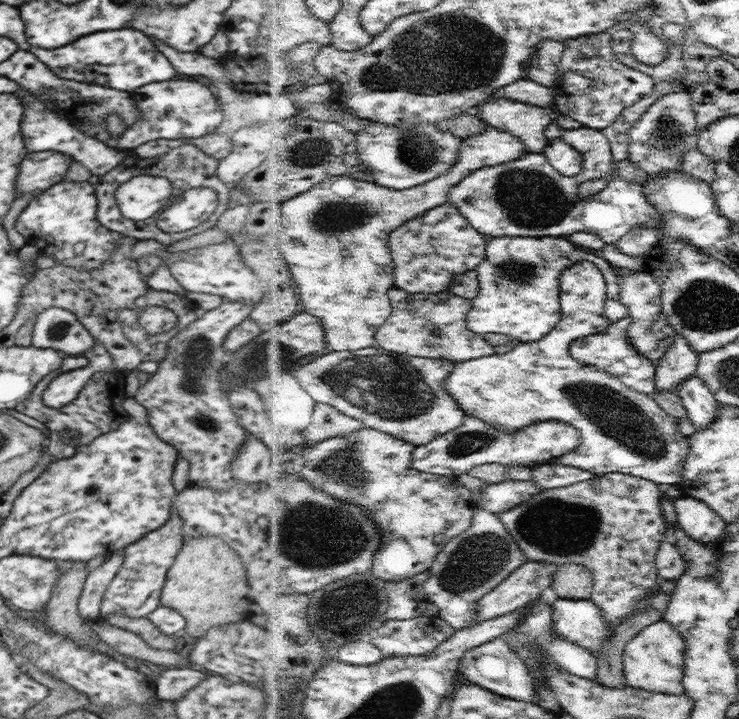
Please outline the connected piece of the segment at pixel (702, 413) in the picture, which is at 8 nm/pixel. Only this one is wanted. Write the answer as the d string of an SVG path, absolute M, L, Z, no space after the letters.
M691 376L681 387L679 393L689 410L689 417L696 423L699 430L705 429L719 415L719 404L712 394L711 386L704 377Z

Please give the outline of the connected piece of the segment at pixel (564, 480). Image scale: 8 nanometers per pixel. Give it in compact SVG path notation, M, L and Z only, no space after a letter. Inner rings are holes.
M546 464L534 468L534 480L546 489L560 489L572 486L582 480L592 480L597 474L588 469L565 464Z

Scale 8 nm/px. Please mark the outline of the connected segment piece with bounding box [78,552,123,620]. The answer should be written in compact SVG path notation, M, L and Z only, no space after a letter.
M122 552L111 554L98 570L92 570L87 574L78 603L78 612L82 618L99 620L100 605L105 590L120 571L122 562Z

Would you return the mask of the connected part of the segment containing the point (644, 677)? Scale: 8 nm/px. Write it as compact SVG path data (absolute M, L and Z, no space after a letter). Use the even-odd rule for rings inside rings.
M664 619L648 626L627 646L624 658L628 685L659 693L686 693L687 639L669 620Z

